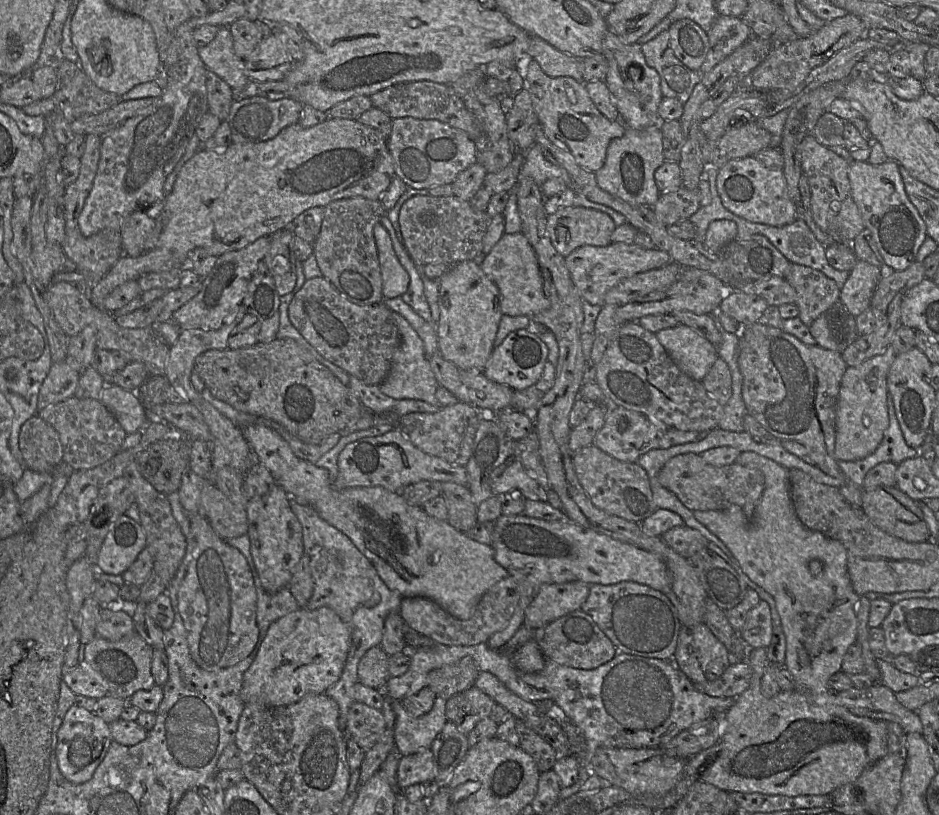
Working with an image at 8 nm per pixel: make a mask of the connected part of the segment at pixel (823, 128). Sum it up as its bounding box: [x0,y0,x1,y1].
[812,112,853,163]

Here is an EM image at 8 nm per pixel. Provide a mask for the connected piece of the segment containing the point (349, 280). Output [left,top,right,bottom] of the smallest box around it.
[313,197,386,305]

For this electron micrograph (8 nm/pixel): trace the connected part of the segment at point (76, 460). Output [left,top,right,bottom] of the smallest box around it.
[36,395,128,470]

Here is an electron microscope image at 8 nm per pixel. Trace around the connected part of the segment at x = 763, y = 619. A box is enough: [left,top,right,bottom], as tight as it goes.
[737,600,773,648]

